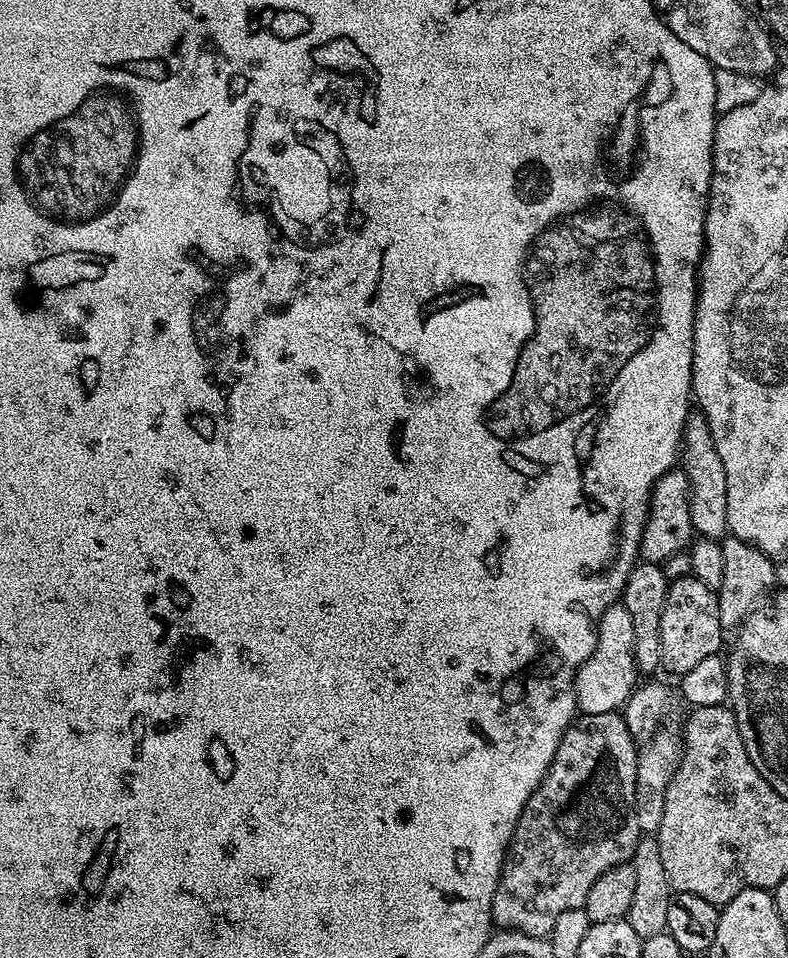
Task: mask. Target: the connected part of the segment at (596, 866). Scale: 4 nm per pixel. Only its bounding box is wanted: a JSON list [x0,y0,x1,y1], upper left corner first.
[492,711,642,937]

